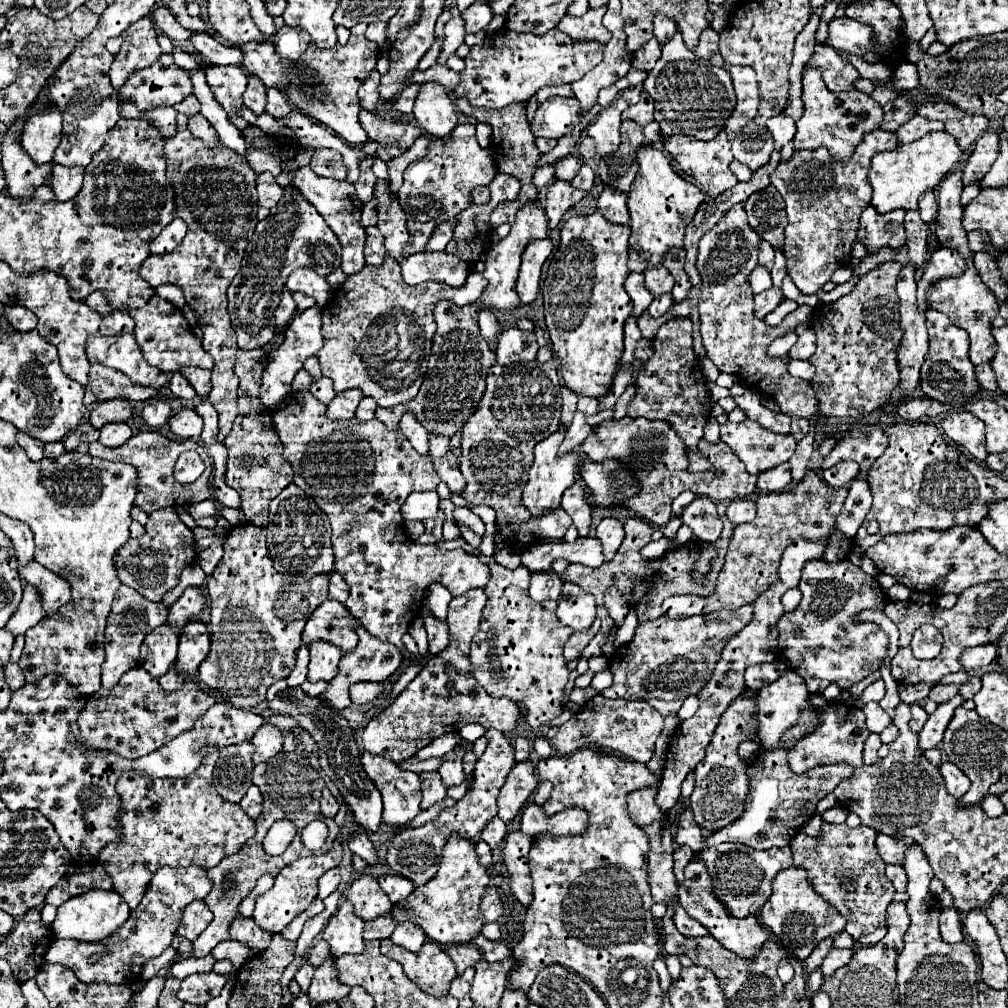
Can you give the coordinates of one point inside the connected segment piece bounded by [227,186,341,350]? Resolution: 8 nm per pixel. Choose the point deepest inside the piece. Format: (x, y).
(294, 235)

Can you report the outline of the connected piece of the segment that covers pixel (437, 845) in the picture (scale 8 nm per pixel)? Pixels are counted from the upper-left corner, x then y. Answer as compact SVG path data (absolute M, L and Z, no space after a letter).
M489 730L485 736L489 738L489 746L487 746L485 754L475 764L473 784L467 790L467 794L453 808L441 810L427 824L423 824L419 828L405 828L405 830L397 832L395 838L389 844L389 850L387 850L387 856L385 856L387 866L395 874L411 880L415 884L415 888L423 886L425 882L429 882L429 878L433 878L437 874L443 846L445 846L445 842L451 834L459 834L461 838L469 840L471 844L477 844L481 840L483 828L497 816L497 804L495 802L497 802L501 786L505 784L507 774L515 766L515 754L513 754L511 742L505 738L503 732Z

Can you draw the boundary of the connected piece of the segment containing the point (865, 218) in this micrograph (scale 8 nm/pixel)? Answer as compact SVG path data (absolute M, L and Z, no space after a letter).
M873 206L859 218L857 240L867 248L867 254L877 254L881 248L899 248L905 244L905 210L893 210L889 214L873 212Z

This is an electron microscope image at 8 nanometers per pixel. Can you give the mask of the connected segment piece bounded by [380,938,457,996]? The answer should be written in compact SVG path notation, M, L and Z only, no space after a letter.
M385 938L380 941L380 950L387 957L397 960L403 966L407 978L417 984L425 994L449 994L449 984L457 976L457 972L455 962L443 952L439 944L427 942L419 952L409 952Z

